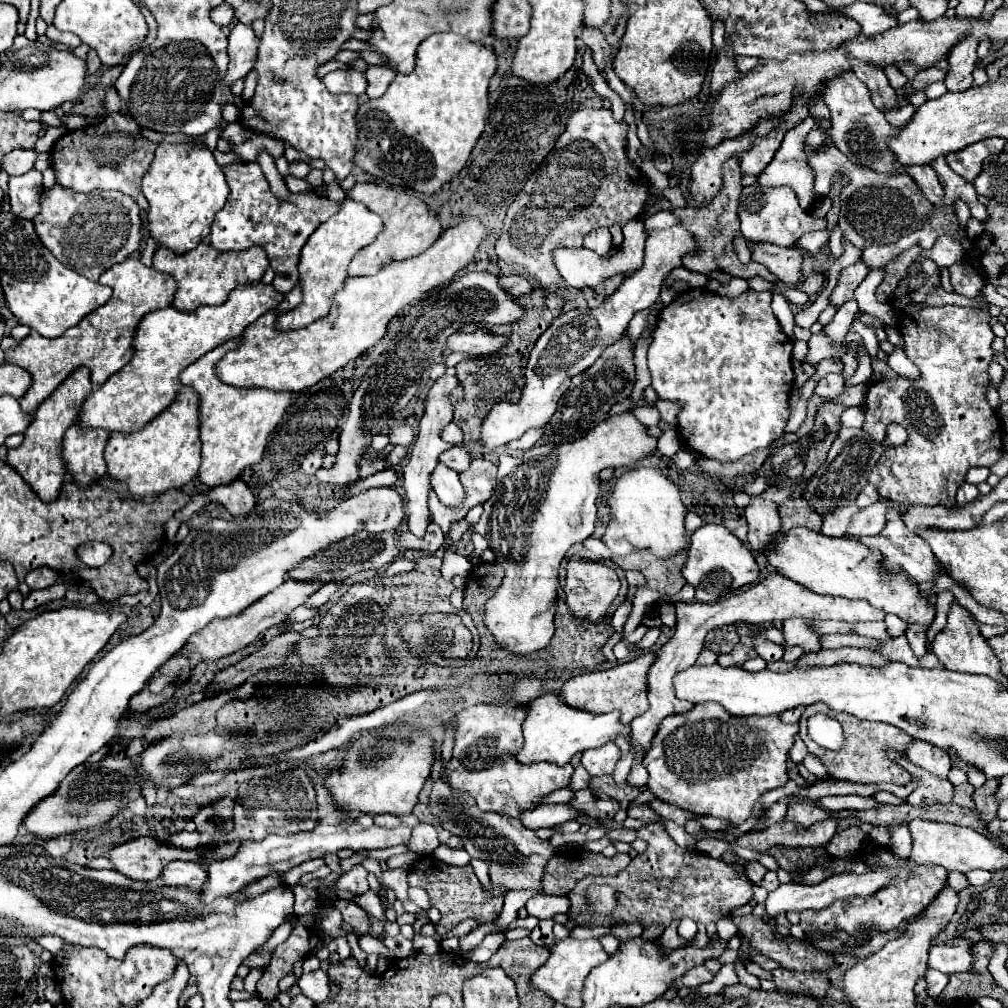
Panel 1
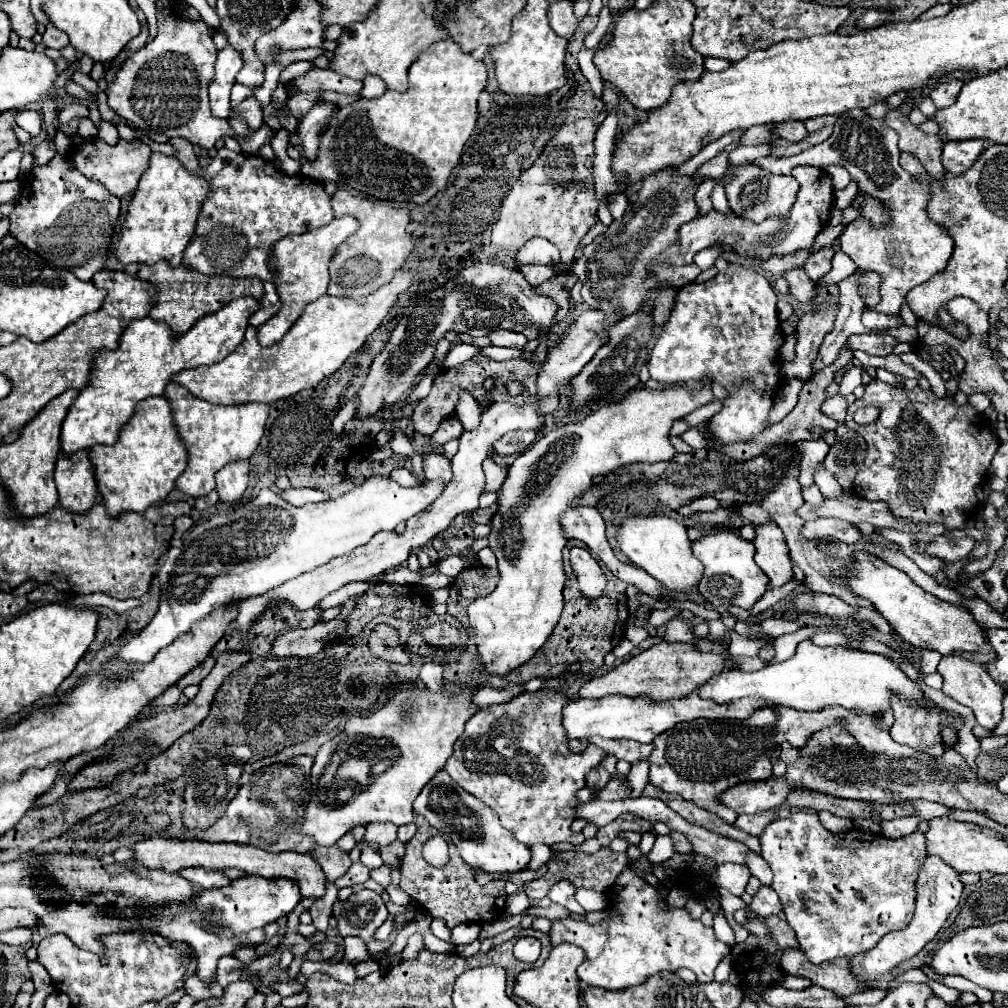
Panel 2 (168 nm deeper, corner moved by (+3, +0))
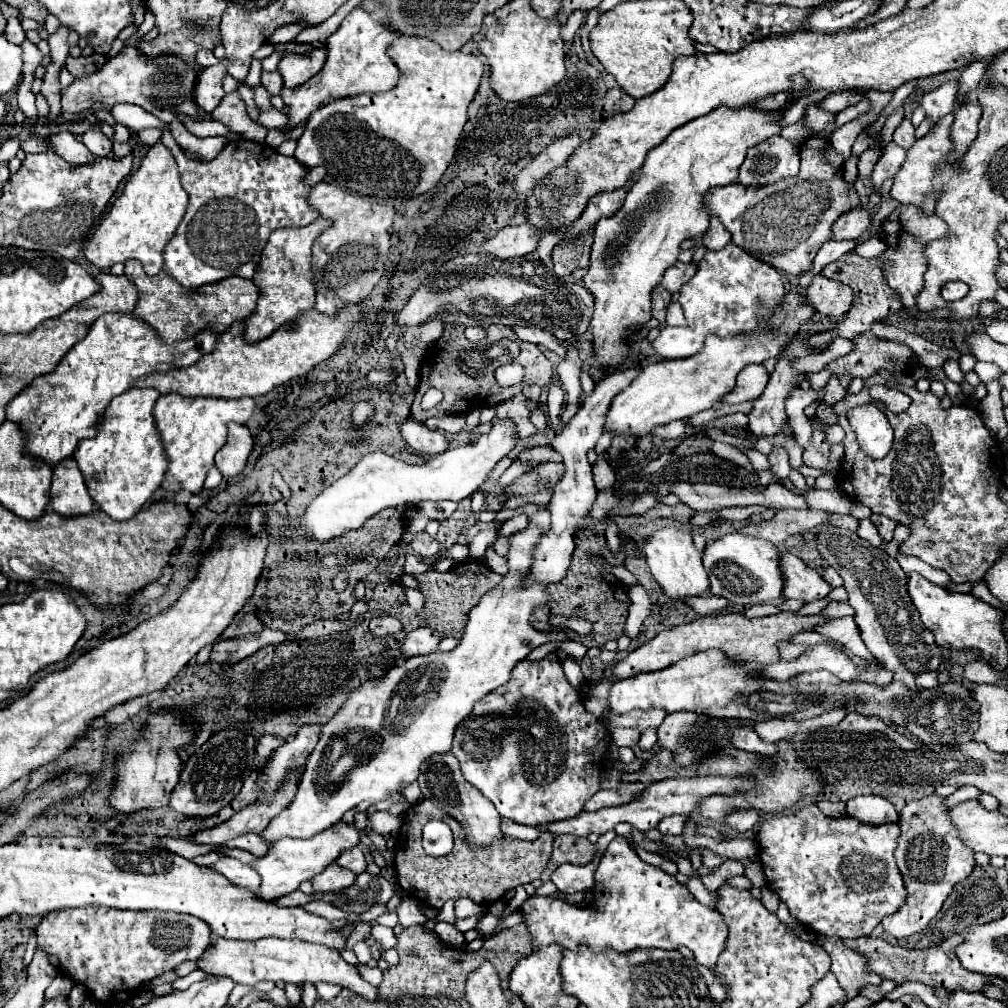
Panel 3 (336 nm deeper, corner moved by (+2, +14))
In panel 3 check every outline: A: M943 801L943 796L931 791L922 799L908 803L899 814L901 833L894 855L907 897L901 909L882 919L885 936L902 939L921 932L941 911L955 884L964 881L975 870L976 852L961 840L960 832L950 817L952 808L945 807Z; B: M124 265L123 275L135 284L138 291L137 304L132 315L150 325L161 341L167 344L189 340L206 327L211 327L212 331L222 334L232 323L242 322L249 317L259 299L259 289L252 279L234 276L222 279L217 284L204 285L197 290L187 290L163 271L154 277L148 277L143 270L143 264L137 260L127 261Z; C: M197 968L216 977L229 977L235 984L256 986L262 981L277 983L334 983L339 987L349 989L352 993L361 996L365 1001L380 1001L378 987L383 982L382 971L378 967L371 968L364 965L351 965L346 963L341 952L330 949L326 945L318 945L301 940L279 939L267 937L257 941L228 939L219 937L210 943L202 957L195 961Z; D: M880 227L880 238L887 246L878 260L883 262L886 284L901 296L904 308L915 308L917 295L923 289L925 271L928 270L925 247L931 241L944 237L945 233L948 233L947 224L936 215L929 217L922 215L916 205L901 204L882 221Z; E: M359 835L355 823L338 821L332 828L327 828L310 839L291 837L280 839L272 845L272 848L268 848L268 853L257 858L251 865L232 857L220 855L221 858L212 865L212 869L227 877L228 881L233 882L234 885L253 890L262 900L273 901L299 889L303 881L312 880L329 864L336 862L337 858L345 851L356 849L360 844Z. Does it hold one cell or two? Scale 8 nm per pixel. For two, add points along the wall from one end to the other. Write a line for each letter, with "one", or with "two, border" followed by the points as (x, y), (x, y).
A: one
B: one
C: two, border (353, 966), (368, 982), (377, 987)
D: one
E: two, border (249, 865), (256, 871), (261, 880), (256, 892)

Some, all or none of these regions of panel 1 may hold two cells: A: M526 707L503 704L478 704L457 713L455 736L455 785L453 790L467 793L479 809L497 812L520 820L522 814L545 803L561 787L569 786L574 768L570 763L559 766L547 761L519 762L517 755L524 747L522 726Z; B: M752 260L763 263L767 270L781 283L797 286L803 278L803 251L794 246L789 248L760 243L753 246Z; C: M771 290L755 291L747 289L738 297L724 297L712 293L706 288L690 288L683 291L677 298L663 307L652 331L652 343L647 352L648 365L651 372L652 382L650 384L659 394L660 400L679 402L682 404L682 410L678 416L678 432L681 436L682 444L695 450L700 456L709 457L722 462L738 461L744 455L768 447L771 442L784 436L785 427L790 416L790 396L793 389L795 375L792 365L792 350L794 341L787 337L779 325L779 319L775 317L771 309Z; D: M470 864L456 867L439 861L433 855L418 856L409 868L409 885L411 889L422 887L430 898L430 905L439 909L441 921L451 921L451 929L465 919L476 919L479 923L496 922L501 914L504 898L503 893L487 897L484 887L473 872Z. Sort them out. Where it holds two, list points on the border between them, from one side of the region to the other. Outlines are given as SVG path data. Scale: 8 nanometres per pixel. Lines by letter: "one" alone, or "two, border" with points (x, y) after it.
A: one
B: one
C: one
D: one

